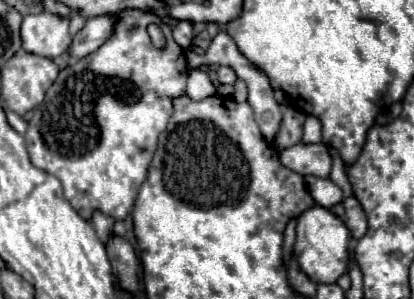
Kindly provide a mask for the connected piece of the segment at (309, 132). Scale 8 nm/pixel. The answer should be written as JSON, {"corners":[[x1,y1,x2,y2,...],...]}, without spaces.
{"corners":[[308,116,306,124,304,124,304,138,306,144,314,144,314,142,322,142,322,124,320,120,316,120,316,116]]}

